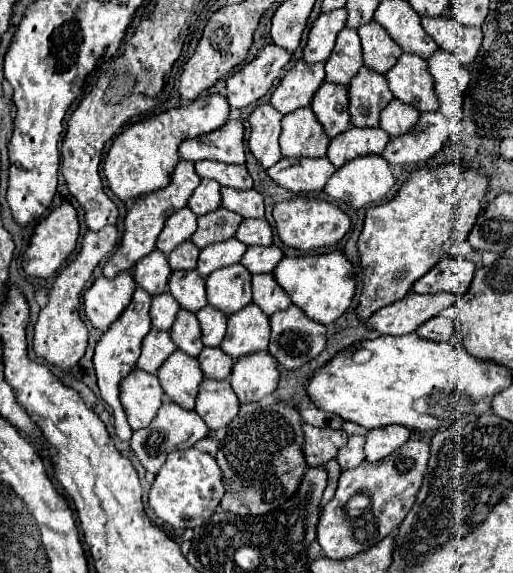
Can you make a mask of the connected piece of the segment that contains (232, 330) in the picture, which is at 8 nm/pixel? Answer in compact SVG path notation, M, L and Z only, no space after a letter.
M255 302L231 314L227 320L227 334L221 342L221 348L235 360L245 354L253 354L259 350L267 350L269 344L269 316L259 310Z

